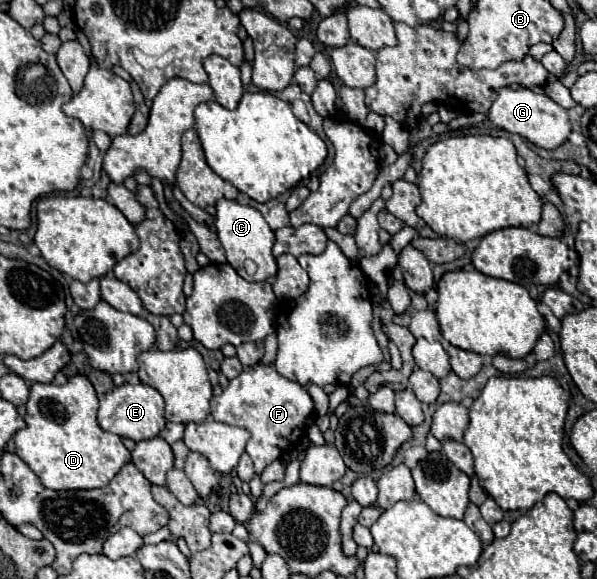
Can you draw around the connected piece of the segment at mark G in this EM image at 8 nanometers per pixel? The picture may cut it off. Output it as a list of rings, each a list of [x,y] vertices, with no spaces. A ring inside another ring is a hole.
[[[503,87],[499,91],[499,97],[495,99],[495,103],[491,105],[487,117],[499,129],[517,133],[517,135],[525,137],[527,141],[531,141],[533,145],[543,147],[543,149],[559,147],[561,143],[567,141],[567,137],[571,133],[571,121],[569,121],[567,109],[561,107],[559,103],[555,103],[553,99],[549,99],[545,93],[535,93],[531,89],[513,91],[509,87]]]

